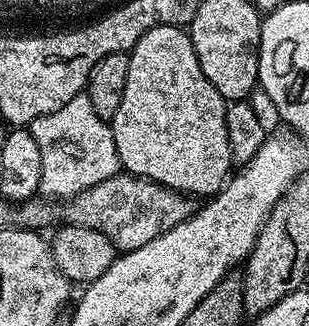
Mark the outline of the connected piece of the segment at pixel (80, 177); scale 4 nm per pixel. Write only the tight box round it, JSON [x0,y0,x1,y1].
[29,94,120,202]

